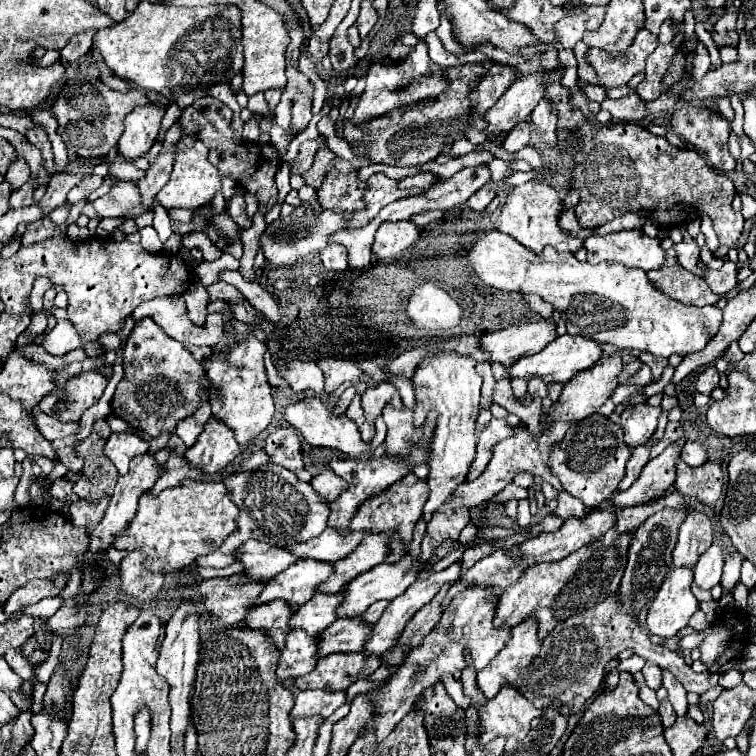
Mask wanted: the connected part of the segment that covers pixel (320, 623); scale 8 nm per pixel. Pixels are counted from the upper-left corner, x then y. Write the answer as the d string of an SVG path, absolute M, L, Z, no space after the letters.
M343 590L337 594L317 592L307 604L295 610L291 628L303 628L311 636L321 634L323 628L331 626L339 618L337 608L343 604L343 594L345 594Z

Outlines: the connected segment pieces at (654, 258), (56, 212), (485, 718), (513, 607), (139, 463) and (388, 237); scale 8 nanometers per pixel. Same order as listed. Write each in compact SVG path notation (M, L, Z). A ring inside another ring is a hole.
M621 230L607 236L589 236L585 240L587 260L591 264L613 260L619 264L643 268L645 272L661 268L665 262L661 238L661 234L649 238L641 230Z
M61 204L61 206L53 208L51 214L49 214L53 224L63 224L67 220L67 216L69 216L69 204Z
M469 652L465 654L465 662L467 666L463 668L463 676L461 676L461 682L463 682L463 692L471 698L471 704L479 710L479 718L481 718L481 726L483 726L483 734L481 734L481 740L483 744L485 742L491 742L495 736L519 736L523 738L527 732L529 732L529 722L533 718L537 718L541 714L539 708L535 708L521 692L515 684L511 682L505 682L499 692L493 696L493 698L485 698L481 688L477 686L477 670L473 668L473 662L471 662L471 656Z
M613 526L599 540L585 544L577 552L565 556L563 560L527 566L517 584L509 586L501 594L497 604L495 626L501 626L503 622L515 626L523 622L527 616L535 614L539 618L539 636L545 638L559 622L567 620L577 612L595 608L605 598L613 596L617 592L623 568L627 564L627 550L633 540L633 534L635 530L619 534Z
M143 454L143 456L135 456L135 458L131 460L129 472L127 472L125 476L119 476L117 486L115 486L115 492L113 492L113 496L111 496L111 502L109 502L109 508L107 508L103 520L101 520L99 526L89 534L91 544L89 544L89 554L87 554L87 560L85 560L87 566L85 566L85 574L83 574L83 590L85 590L85 594L91 594L93 588L95 588L95 586L91 584L93 578L91 578L91 574L89 574L89 564L97 566L95 554L97 554L99 550L107 550L107 546L113 544L113 536L119 534L119 532L123 532L123 526L127 526L127 522L131 522L131 516L135 514L139 496L143 494L143 490L151 490L151 488L153 488L153 484L155 484L157 478L163 474L163 470L165 470L165 468L159 466L151 454Z
M381 222L377 228L371 252L377 260L393 260L419 238L419 230L413 222Z

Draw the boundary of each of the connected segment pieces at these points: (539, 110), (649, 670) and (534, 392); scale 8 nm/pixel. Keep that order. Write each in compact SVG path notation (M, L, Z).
M543 98L539 102L539 106L531 112L531 122L535 124L535 128L541 132L543 140L549 144L549 146L555 146L557 142L557 104L549 98Z
M647 662L647 664L643 666L643 676L645 676L645 682L647 682L649 688L657 690L657 688L661 686L661 668L659 668L657 664Z
M531 378L531 382L527 382L527 392L533 396L533 398L545 398L547 396L547 386L545 386L545 382L541 380L541 378Z

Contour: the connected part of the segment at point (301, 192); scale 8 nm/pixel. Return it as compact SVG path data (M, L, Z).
M305 185L298 190L298 196L302 201L311 202L313 208L315 208L315 212L321 212L321 206L319 202L317 202L317 192L314 188Z

